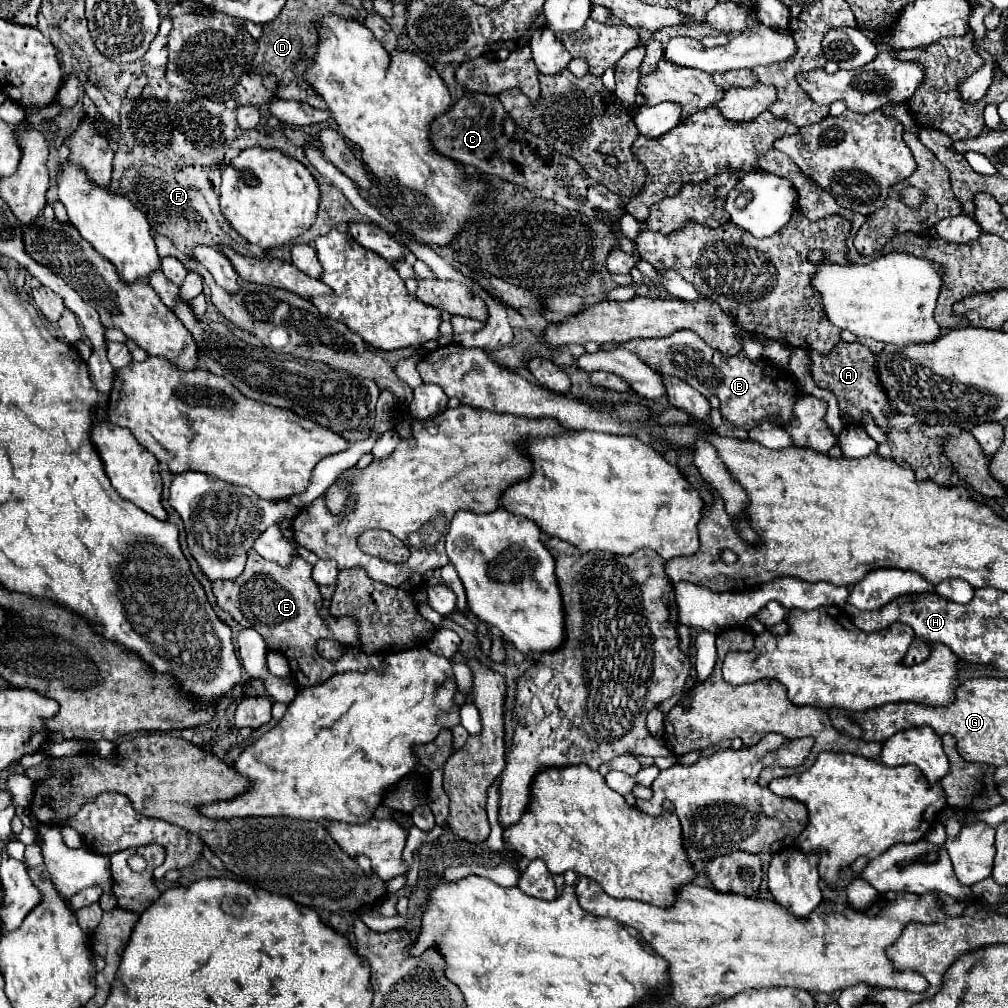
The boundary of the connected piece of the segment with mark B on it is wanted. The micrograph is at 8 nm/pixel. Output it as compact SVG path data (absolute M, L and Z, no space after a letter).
M681 330L667 338L637 338L623 344L623 348L633 350L653 372L669 374L681 378L705 398L717 396L721 402L721 414L735 426L751 430L753 426L771 418L775 424L785 424L791 416L793 404L801 396L793 386L791 378L781 378L781 370L773 368L769 362L751 362L743 352L733 358L725 358L721 352L707 346L697 334Z

